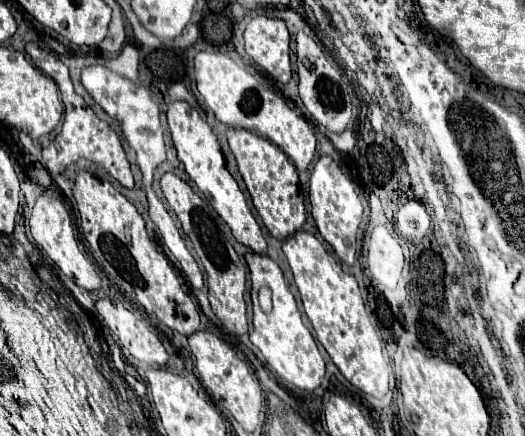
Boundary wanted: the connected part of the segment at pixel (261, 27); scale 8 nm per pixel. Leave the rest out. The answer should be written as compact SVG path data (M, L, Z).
M256 16L244 30L246 54L276 82L288 84L290 68L290 32L278 18Z

